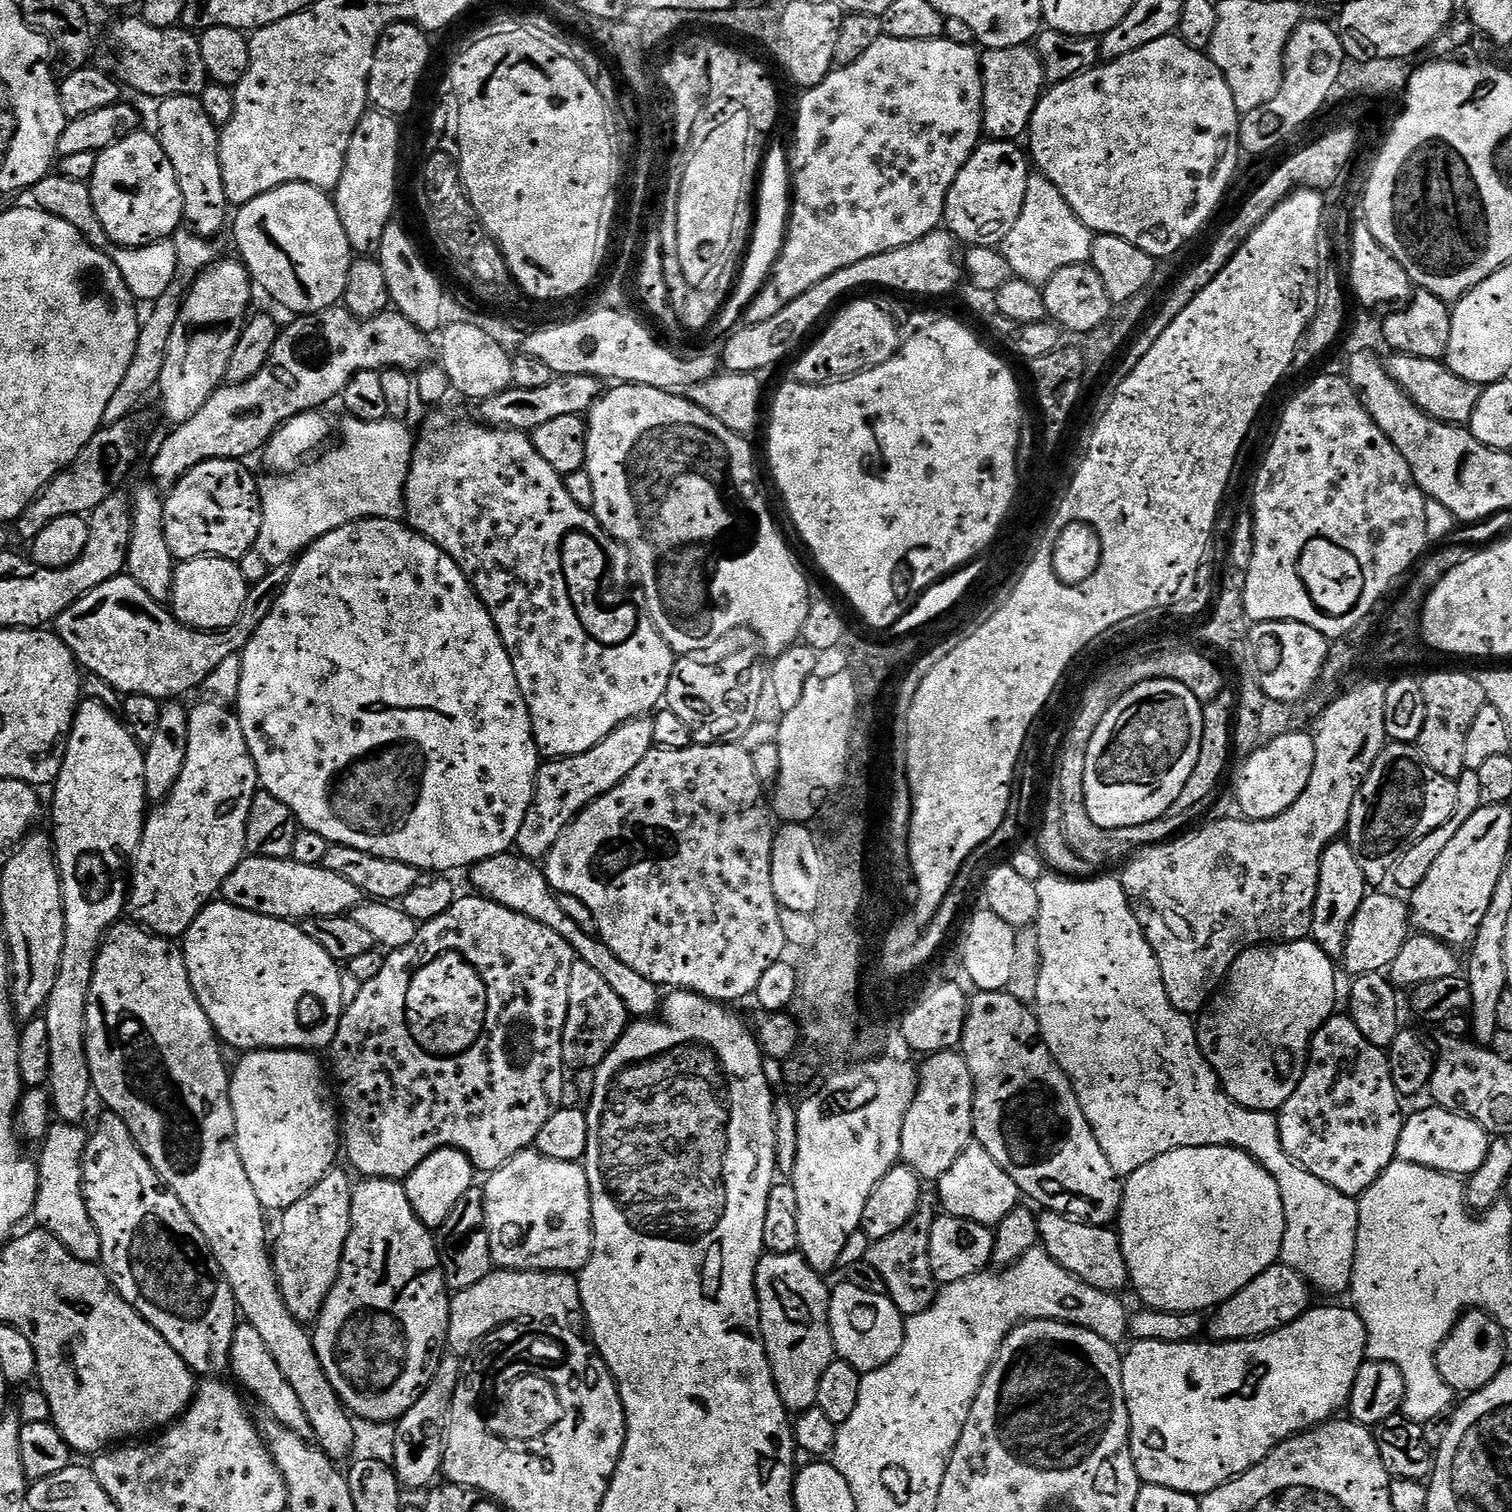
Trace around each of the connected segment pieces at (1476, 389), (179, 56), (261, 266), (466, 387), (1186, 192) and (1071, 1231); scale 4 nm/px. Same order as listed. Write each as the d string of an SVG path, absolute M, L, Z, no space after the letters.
M1398 352L1389 357L1386 360L1386 367L1394 378L1394 382L1398 382L1400 389L1427 416L1440 420L1444 424L1467 425L1468 420L1474 414L1474 406L1478 406L1478 398L1482 391L1481 385L1466 382L1466 378L1458 378L1458 374L1450 371L1447 364L1438 360L1418 358L1405 352Z
M132 14L129 20L120 20L113 26L112 44L120 51L115 75L134 91L153 96L153 101L165 100L167 96L200 96L210 83L202 62L199 35L183 26L155 28L141 20L139 15Z
M283 184L239 205L237 212L240 213L237 216L235 213L234 224L236 220L236 248L240 251L238 256L259 291L261 288L266 295L273 296L282 307L289 308L292 314L321 312L335 308L343 301L354 253L329 193L309 184Z
M474 323L450 325L443 329L444 337L438 340L438 364L443 368L451 384L451 391L479 402L494 398L512 387L512 356L509 349L503 348L490 338L490 335Z
M1173 34L1158 38L1158 42L1150 42L1150 46L1142 46L1142 50L1134 50L1117 60L1097 63L1095 68L1063 80L1061 84L1052 84L1040 97L1028 124L1026 148L1030 153L1031 163L1040 167L1037 168L1039 175L1050 178L1050 182L1058 186L1062 198L1070 202L1070 210L1078 214L1080 221L1092 233L1126 238L1130 246L1138 246L1138 250L1154 258L1161 258L1160 256L1174 255L1183 244L1190 243L1203 230L1204 223L1215 214L1216 207L1223 202L1224 195L1236 176L1236 167L1240 164L1240 158L1242 159L1239 140L1241 117L1241 112L1234 106L1234 94L1230 94L1230 86L1212 61L1211 55L1205 54L1201 49L1191 48L1179 35Z
M1047 1210L1041 1211L1038 1219L1040 1221L1039 1243L1050 1254L1050 1258L1054 1258L1054 1262L1067 1270L1071 1276L1076 1276L1082 1282L1086 1282L1098 1290L1113 1294L1123 1293L1123 1288L1127 1289L1129 1287L1126 1258L1122 1254L1119 1235L1111 1227L1098 1224L1082 1224L1075 1220L1069 1220L1062 1214Z

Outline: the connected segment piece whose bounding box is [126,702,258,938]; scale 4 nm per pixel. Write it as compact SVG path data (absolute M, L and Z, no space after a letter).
M208 703L212 704L191 705L188 713L190 742L186 766L182 766L182 774L167 800L157 803L153 807L156 809L147 813L144 833L130 872L127 915L155 936L183 937L201 910L217 899L220 887L243 862L248 852L246 818L250 816L250 802L254 802L258 791L256 767L242 734L240 717L227 703Z

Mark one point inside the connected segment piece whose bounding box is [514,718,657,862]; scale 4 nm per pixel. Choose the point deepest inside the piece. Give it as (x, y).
(564, 788)

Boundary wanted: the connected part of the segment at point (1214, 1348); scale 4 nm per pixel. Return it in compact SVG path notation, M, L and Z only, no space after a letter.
M1309 1307L1297 1320L1290 1322L1277 1332L1271 1332L1265 1336L1259 1336L1253 1340L1242 1342L1230 1342L1229 1344L1217 1344L1215 1342L1187 1342L1171 1344L1162 1341L1137 1340L1132 1344L1133 1348L1123 1353L1122 1359L1122 1386L1124 1397L1128 1407L1130 1418L1130 1446L1136 1473L1144 1484L1154 1486L1166 1486L1170 1490L1189 1492L1192 1496L1202 1498L1207 1492L1220 1488L1229 1480L1240 1476L1246 1470L1250 1470L1262 1458L1269 1456L1281 1440L1289 1440L1297 1432L1305 1432L1307 1428L1314 1428L1318 1424L1325 1423L1337 1415L1336 1412L1345 1407L1354 1390L1354 1378L1358 1378L1358 1370L1363 1366L1368 1354L1368 1335L1362 1318L1351 1307L1348 1308L1316 1308Z

